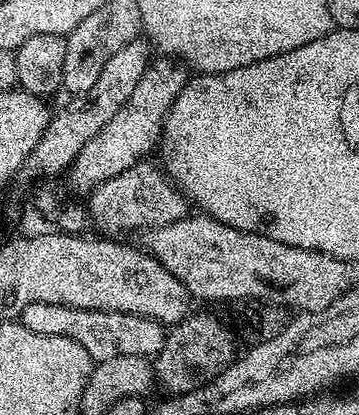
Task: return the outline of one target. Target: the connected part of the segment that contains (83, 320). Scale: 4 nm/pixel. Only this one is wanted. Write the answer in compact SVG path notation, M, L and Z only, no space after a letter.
M32 303L28 307L24 307L20 324L28 327L28 331L36 331L36 335L67 337L76 343L80 343L80 347L84 347L84 351L88 351L90 360L95 363L104 359L116 359L116 355L136 355L137 357L153 359L157 357L160 350L164 347L164 339L167 334L167 330L160 322L153 321L147 317L141 317L140 315L121 313L120 311L77 309L76 307L64 307L56 303Z

